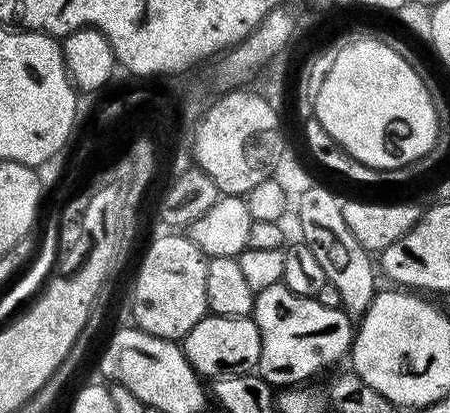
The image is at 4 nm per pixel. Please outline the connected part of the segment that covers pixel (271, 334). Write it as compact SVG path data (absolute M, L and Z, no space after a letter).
M282 282L271 285L268 289L256 292L253 301L251 318L259 325L261 338L261 365L259 374L274 389L284 389L294 385L304 384L305 379L320 373L324 367L337 363L350 354L355 334L354 320L344 309L331 309L321 305L316 299L308 299L302 295L291 293Z

